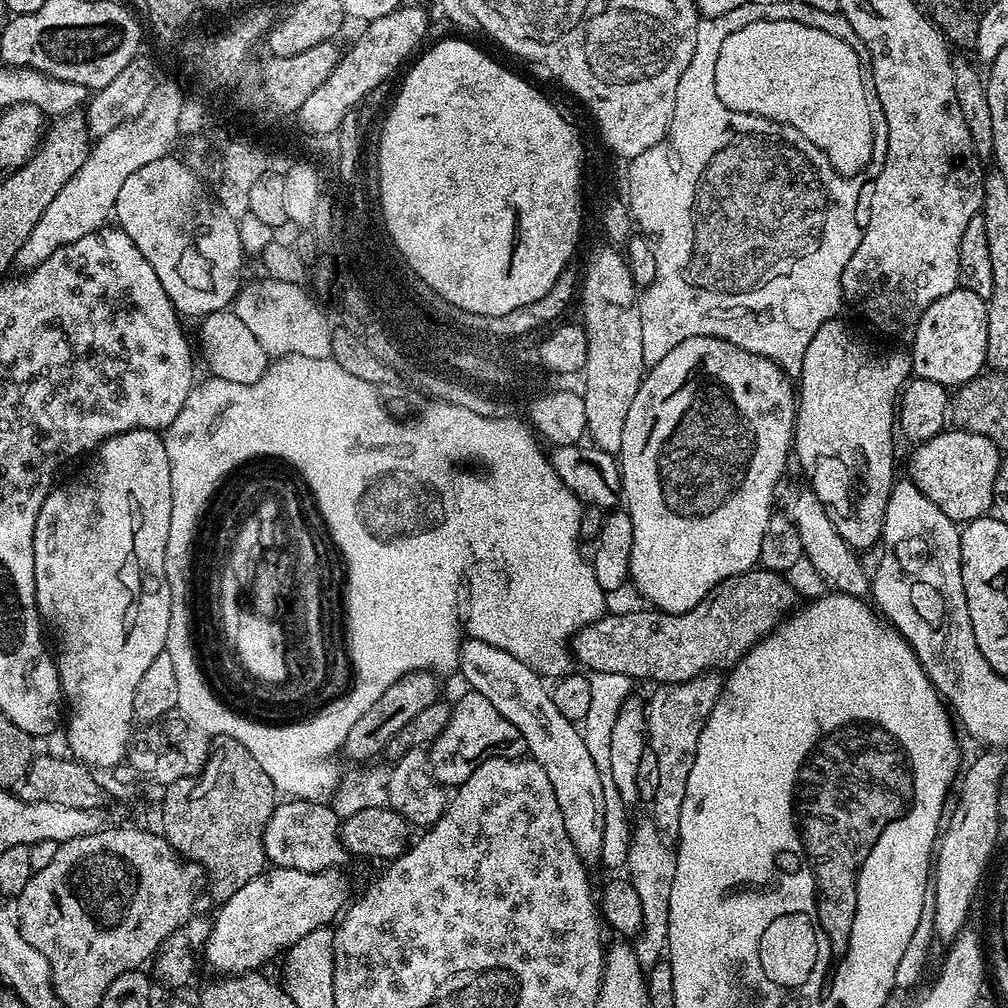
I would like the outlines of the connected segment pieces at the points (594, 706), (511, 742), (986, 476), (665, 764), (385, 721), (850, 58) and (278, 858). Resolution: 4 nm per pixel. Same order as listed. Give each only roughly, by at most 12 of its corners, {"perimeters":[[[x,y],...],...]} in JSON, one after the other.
{"perimeters":[[[631,676],[587,677],[590,710],[582,721],[586,750],[602,781],[599,863],[628,863],[629,805],[610,775],[610,730],[633,695]],[[482,694],[452,704],[427,749],[432,780],[458,786],[495,756],[526,749]],[[945,430],[907,479],[957,526],[992,512],[1002,453]],[[725,677],[653,687],[646,744],[658,758],[650,818],[679,837],[698,738]],[[411,672],[350,726],[342,749],[375,761],[441,699],[437,673]],[[741,24],[714,62],[730,110],[810,138],[849,178],[874,108],[852,47]],[[288,798],[264,827],[277,868],[339,869],[349,859],[331,803]]]}

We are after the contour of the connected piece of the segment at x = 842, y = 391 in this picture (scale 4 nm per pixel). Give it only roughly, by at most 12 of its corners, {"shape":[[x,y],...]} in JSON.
{"shape":[[837,318],[798,377],[794,460],[853,550],[884,535],[912,376]]}

